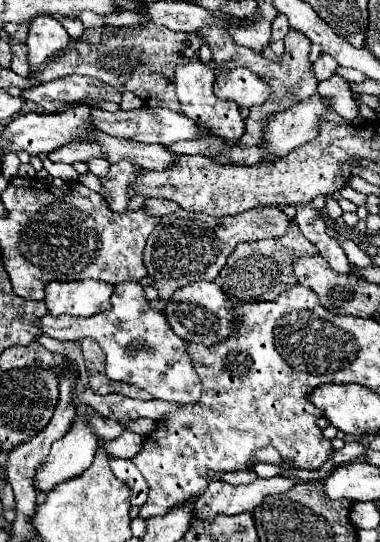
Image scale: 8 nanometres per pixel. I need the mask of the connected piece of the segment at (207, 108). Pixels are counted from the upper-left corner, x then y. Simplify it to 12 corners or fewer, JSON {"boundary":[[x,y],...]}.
{"boundary":[[197,57],[177,67],[181,113],[237,143],[237,103],[215,99],[215,69]]}

